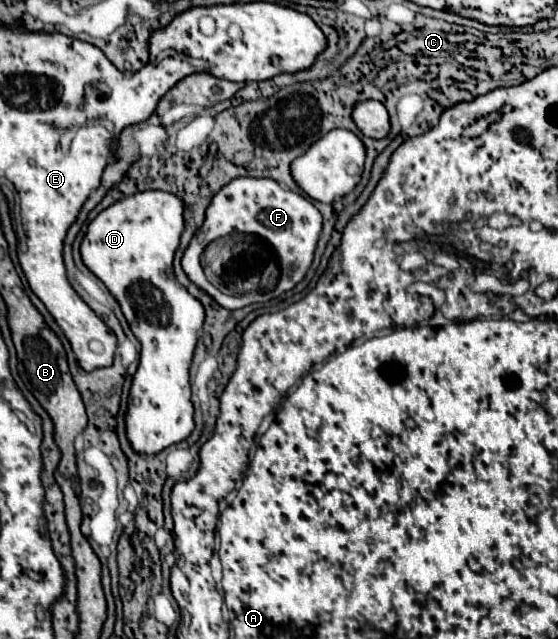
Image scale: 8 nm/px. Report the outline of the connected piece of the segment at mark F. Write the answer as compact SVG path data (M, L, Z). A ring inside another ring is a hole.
M236 178L230 184L226 184L214 198L212 204L206 210L206 220L202 228L192 238L190 246L184 252L182 268L188 274L188 278L198 284L204 292L208 292L220 306L228 310L244 308L252 302L266 302L270 298L280 296L282 292L292 290L310 270L314 252L318 246L318 238L322 232L322 214L320 210L302 194L296 194L288 188L282 188L272 178ZM228 232L252 232L256 236L264 236L278 252L280 256L280 284L272 288L270 292L248 292L240 296L231 296L216 292L212 284L208 284L202 268L200 268L200 252L216 238L226 236Z

